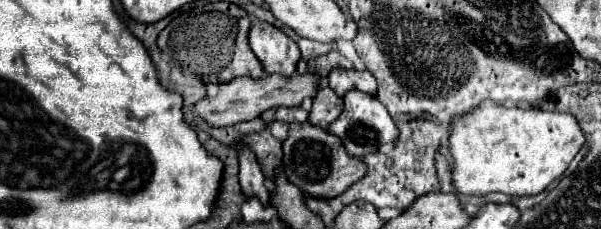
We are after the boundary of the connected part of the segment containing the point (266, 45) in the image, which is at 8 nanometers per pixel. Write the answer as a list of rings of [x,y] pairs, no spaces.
[[[255,19],[249,29],[249,47],[261,61],[265,73],[291,75],[301,59],[299,47],[281,29]]]

